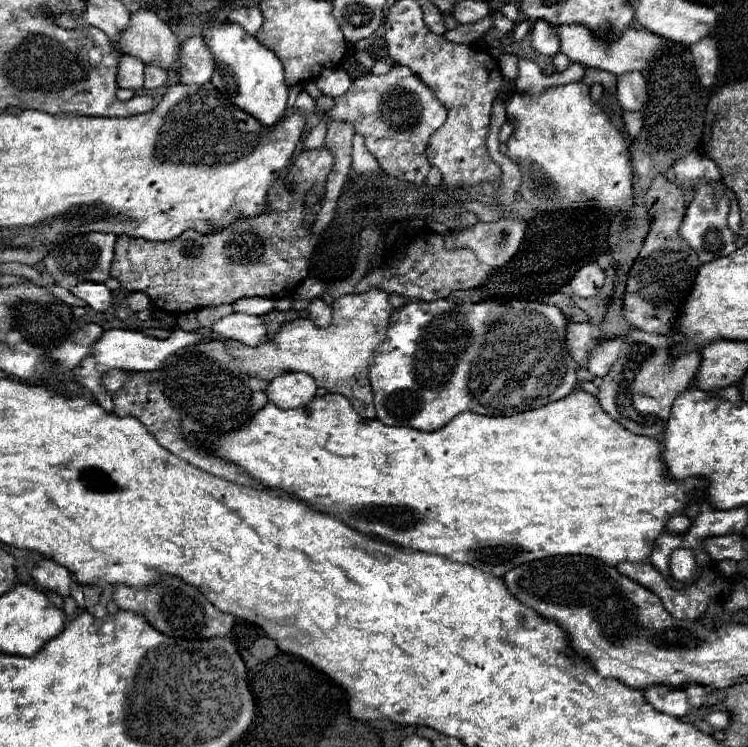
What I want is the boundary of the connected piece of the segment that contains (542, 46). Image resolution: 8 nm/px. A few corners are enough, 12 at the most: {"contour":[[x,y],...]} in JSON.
{"contour":[[536,20],[530,30],[532,48],[554,56],[560,52],[556,28]]}

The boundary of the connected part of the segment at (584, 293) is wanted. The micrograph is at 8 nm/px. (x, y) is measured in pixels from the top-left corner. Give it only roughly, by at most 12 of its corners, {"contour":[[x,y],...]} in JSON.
{"contour":[[588,264],[574,274],[570,288],[576,296],[598,294],[606,272]]}

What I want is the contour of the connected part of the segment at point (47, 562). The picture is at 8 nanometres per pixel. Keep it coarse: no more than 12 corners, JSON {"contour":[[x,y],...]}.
{"contour":[[42,558],[30,574],[60,596],[70,594],[72,576],[52,558]]}

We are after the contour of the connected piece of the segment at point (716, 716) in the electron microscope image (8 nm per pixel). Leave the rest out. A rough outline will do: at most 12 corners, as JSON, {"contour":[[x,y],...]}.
{"contour":[[724,710],[706,714],[706,720],[714,730],[728,726],[730,714]]}

